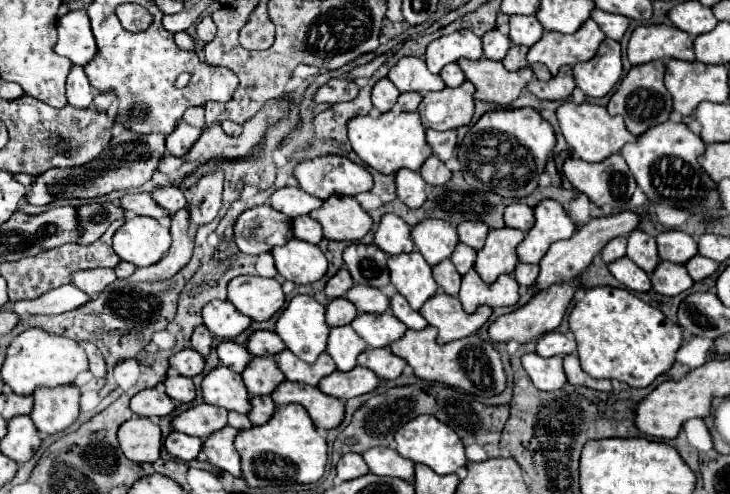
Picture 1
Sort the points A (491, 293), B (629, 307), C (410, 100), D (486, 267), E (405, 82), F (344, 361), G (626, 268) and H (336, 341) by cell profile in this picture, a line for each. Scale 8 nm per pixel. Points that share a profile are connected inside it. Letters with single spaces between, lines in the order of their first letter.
A
B
C
D
E
F H
G

